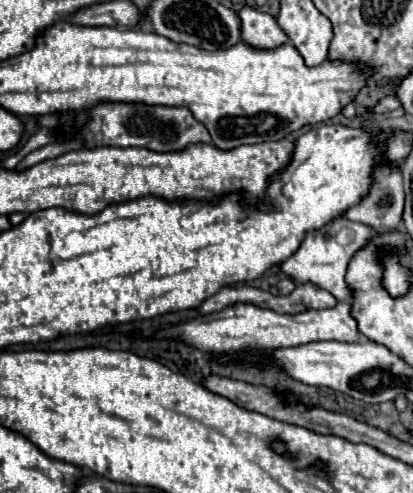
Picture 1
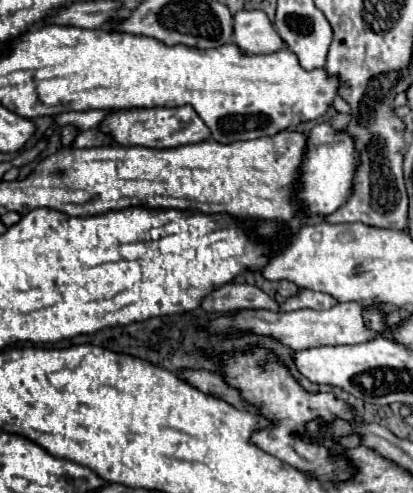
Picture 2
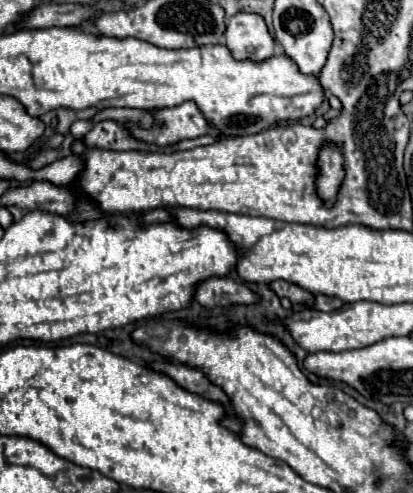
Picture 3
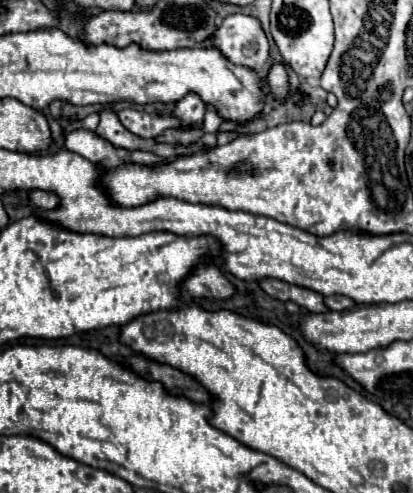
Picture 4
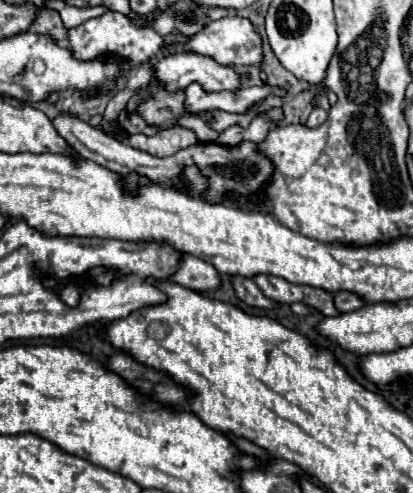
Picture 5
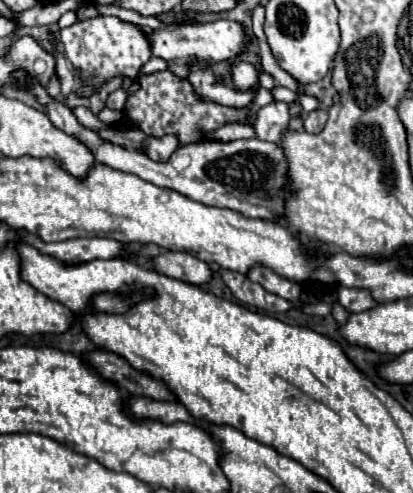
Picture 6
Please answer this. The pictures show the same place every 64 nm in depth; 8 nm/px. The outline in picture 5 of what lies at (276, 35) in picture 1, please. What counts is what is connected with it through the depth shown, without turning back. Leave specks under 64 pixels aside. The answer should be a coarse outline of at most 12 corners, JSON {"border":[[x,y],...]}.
{"border":[[228,16],[192,36],[188,50],[220,64],[260,66],[262,36]]}

